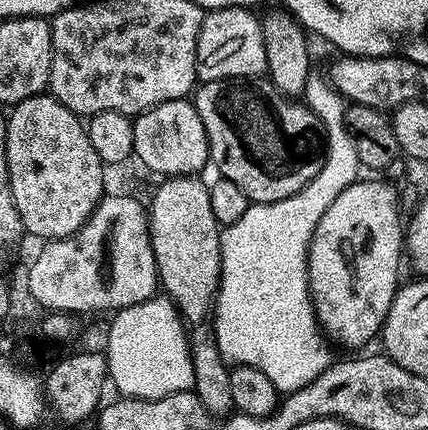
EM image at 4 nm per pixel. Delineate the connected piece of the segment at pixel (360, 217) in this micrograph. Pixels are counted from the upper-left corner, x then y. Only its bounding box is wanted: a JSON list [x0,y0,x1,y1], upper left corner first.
[309,180,403,352]

